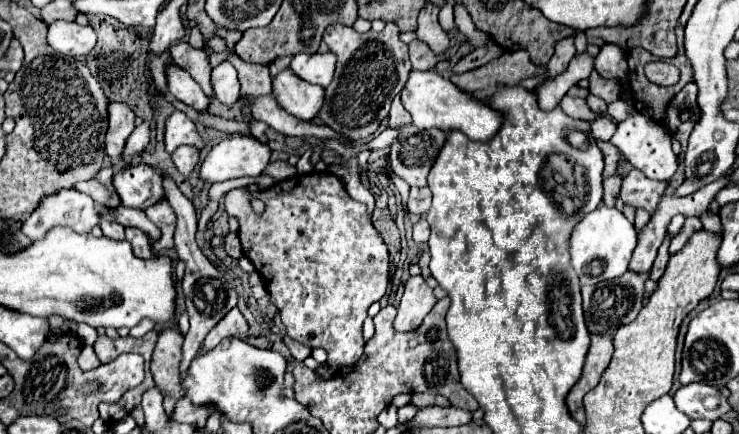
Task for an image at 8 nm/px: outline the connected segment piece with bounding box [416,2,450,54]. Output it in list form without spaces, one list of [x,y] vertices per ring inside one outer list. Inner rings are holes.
[[[428,2],[420,16],[418,16],[418,30],[416,30],[418,38],[428,44],[428,48],[434,52],[434,54],[444,54],[448,48],[450,48],[450,38],[448,34],[440,28],[438,24],[438,8]]]

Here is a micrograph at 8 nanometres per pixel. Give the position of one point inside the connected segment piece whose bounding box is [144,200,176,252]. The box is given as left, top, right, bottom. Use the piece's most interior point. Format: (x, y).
(161, 214)

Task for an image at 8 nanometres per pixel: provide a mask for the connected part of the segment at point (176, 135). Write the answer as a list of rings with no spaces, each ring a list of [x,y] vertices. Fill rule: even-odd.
[[[174,110],[166,118],[166,150],[172,154],[180,144],[190,144],[190,146],[204,146],[200,134],[196,132],[194,122],[182,114],[180,110]]]

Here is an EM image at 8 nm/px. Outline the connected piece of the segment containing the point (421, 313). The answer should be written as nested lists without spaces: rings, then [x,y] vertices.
[[[422,276],[408,278],[404,286],[404,294],[398,304],[394,330],[396,332],[416,330],[434,304],[436,304],[436,298],[432,294],[432,288],[424,282],[424,278]]]

